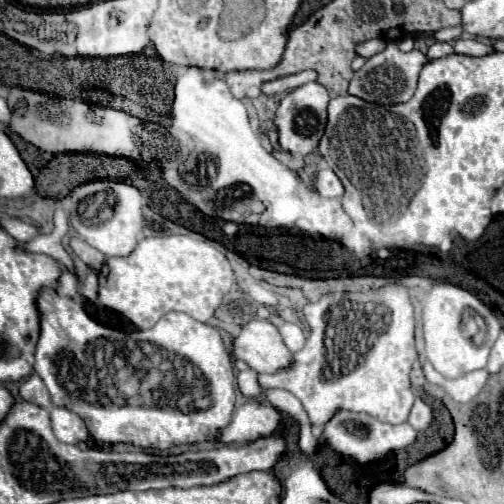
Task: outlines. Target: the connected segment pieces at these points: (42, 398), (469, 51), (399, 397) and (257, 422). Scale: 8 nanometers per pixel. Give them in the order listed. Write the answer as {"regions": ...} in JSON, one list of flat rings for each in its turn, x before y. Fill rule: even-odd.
{"regions":[[[33,373,31,377,27,377,23,381,23,385,19,387,19,395,21,395,21,399,31,401,31,403,35,403,39,407,45,407,45,409,51,407,49,391,45,389,45,383,41,381,41,377,37,373]],[[453,43,453,49,455,53,471,55,471,57,483,57,495,51,493,45,487,45,487,43]],[[387,285,383,289,379,289,375,293,327,293,323,295,319,301,315,303,307,303,305,309,303,309,303,315,305,315,305,321,309,325,309,339,305,343,305,347,301,351,295,353,295,361,297,365,293,365,293,369,289,371,281,371,281,373,271,373,271,375,265,375,261,373,257,377,259,385,263,387,285,387,287,391,291,391,295,397,301,399,301,403,305,405,307,413,309,413,309,419,313,425,321,425,325,421,329,421,333,417,333,413,337,413,337,409,349,409,349,411,365,411,373,417,377,417,379,421,387,421,387,423,405,423,407,421,407,415,409,415,409,409,413,405,413,399,415,395,411,393,411,383,409,383,409,371,411,371,411,365,413,361,417,359,417,351,415,351,415,319,413,319,413,307,409,303,409,297,407,297,407,289,403,285]],[[251,399,235,411,233,421,229,423,229,427,219,431,217,441,251,443,251,441,257,441,259,437,273,435,283,423,285,423,285,417,281,411,277,411,269,403,257,403,255,399]]]}

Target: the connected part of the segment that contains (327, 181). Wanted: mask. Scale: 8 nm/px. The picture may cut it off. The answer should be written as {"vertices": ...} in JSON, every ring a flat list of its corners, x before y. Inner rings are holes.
{"vertices":[[323,169,317,173,317,191,321,197,343,197,343,185,339,177,333,173,333,169]]}

